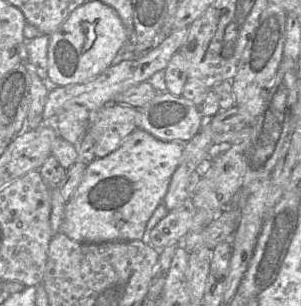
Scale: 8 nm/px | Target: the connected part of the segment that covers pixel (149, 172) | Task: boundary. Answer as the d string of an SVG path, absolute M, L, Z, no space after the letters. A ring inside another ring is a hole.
M141 128L132 132L114 152L87 165L79 187L66 203L60 232L79 243L143 240L146 225L168 191L185 143L161 141Z

